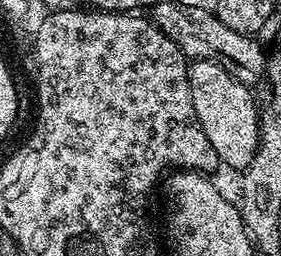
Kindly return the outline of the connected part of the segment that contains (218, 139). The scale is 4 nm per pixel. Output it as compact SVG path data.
M198 59L189 63L191 105L195 105L197 124L203 129L218 160L229 167L244 169L251 165L260 141L259 106L253 100L250 84L241 83L218 63Z

